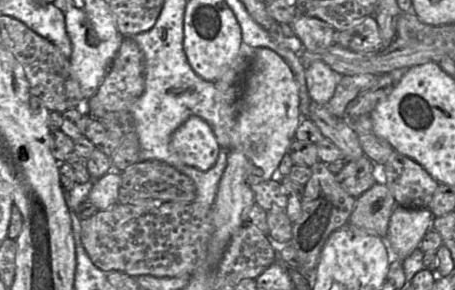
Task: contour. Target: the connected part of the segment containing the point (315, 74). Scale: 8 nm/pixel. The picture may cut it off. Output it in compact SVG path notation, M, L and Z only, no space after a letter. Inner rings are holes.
M322 61L307 63L307 90L311 100L319 105L327 105L335 94L339 75Z

